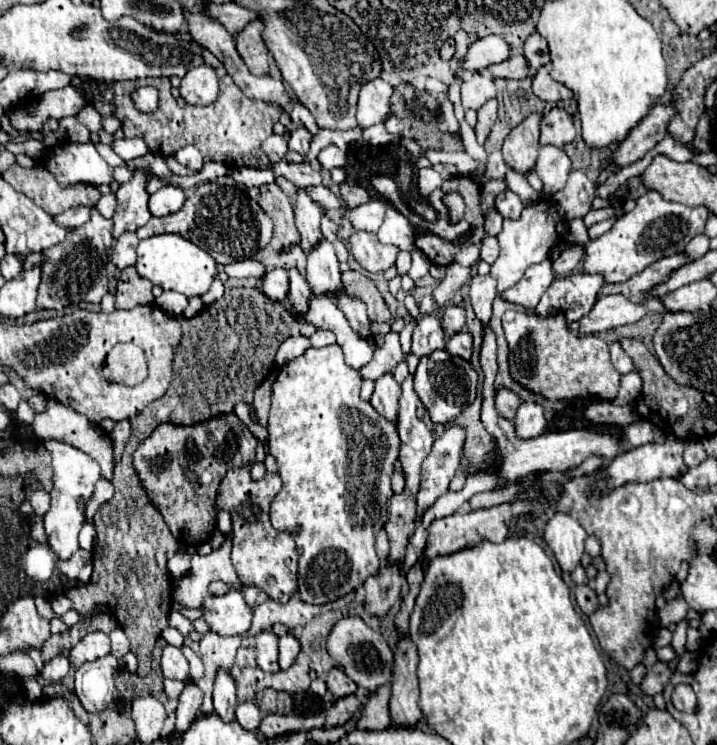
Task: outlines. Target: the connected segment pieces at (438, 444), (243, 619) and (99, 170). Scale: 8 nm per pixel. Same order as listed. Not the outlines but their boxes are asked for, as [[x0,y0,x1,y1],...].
[[416,427,464,517],[202,589,252,635],[44,143,112,185]]

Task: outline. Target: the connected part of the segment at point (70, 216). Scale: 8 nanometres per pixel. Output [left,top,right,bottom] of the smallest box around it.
[54,207,90,227]

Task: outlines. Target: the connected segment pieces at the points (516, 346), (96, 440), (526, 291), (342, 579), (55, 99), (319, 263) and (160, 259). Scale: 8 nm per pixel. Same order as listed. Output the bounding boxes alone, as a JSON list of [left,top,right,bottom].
[[502,311,620,401],[30,399,114,479],[500,259,554,309],[268,345,400,605],[8,87,86,133],[306,241,342,297],[136,233,218,297]]

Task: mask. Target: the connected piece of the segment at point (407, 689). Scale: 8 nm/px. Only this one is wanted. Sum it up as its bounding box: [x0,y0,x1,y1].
[390,637,422,727]

